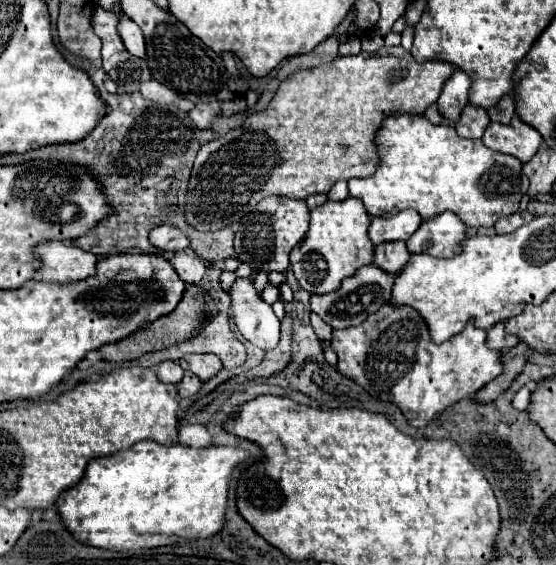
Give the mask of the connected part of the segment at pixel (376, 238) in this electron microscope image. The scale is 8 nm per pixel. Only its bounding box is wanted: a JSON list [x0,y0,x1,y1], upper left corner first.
[369,209,421,245]

